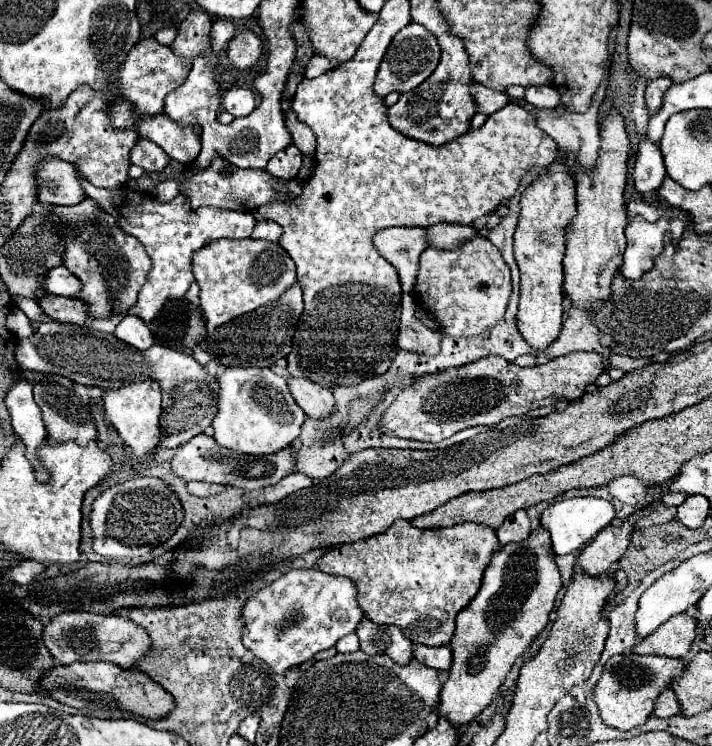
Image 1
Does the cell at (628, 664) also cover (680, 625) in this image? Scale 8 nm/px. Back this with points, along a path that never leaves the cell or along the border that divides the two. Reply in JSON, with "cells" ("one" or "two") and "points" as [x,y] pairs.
{"cells":"two","points":[[633,652],[637,653],[638,655],[653,655],[673,657],[674,659],[685,659]]}

